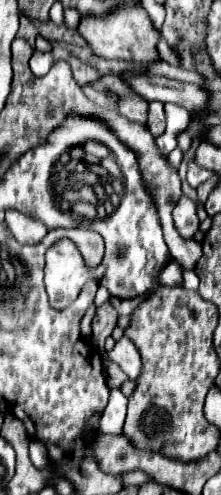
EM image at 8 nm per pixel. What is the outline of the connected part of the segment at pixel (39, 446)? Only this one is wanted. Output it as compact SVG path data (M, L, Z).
M31 439L29 444L29 456L33 465L38 469L45 468L50 463L46 446L38 440Z

